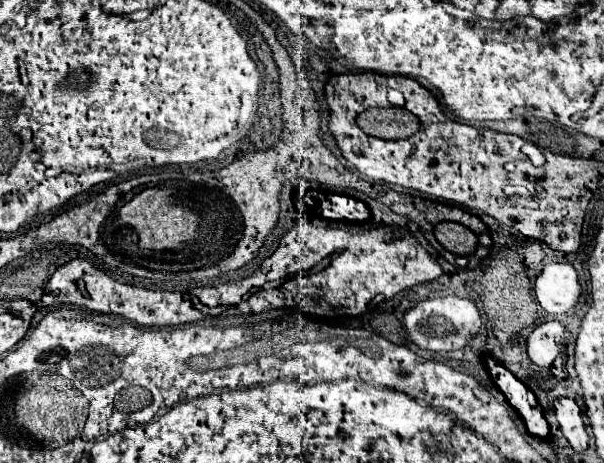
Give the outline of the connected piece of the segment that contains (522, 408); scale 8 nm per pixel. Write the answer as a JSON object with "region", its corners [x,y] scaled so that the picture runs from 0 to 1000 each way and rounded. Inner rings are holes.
{"region":[[[816,771],[803,775],[806,797],[820,823],[820,832],[829,840],[829,849],[839,857],[843,875],[863,896],[863,905],[873,918],[873,931],[886,944],[909,944],[909,918],[899,901],[899,883],[892,879],[886,853],[879,840],[873,840],[849,806],[843,806],[833,788],[826,788]]]}

